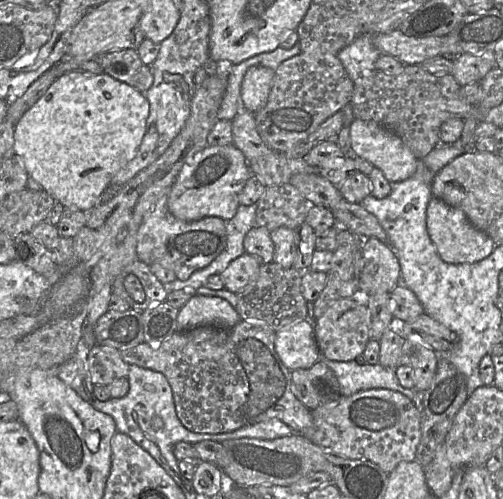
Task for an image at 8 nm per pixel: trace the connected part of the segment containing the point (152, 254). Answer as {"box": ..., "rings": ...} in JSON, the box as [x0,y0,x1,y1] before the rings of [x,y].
{"box":[137,196,226,281],"rings":[[[168,196],[159,198],[145,214],[137,233],[137,259],[148,266],[159,263],[174,271],[176,279],[185,281],[194,272],[208,266],[226,247],[226,221],[219,217],[205,217],[196,221],[183,221],[171,214],[168,209]]]}

